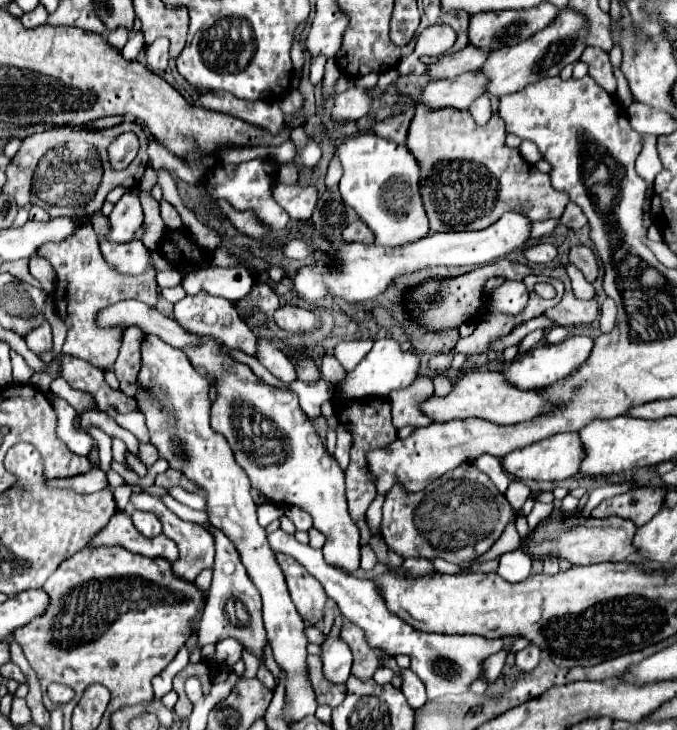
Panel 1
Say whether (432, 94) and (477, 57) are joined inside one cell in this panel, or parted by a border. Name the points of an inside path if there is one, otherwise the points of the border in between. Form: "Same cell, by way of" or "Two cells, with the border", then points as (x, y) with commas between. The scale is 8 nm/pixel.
Two cells, with the border (429, 80), (454, 79), (460, 77), (461, 75), (467, 74), (469, 71), (478, 70)

